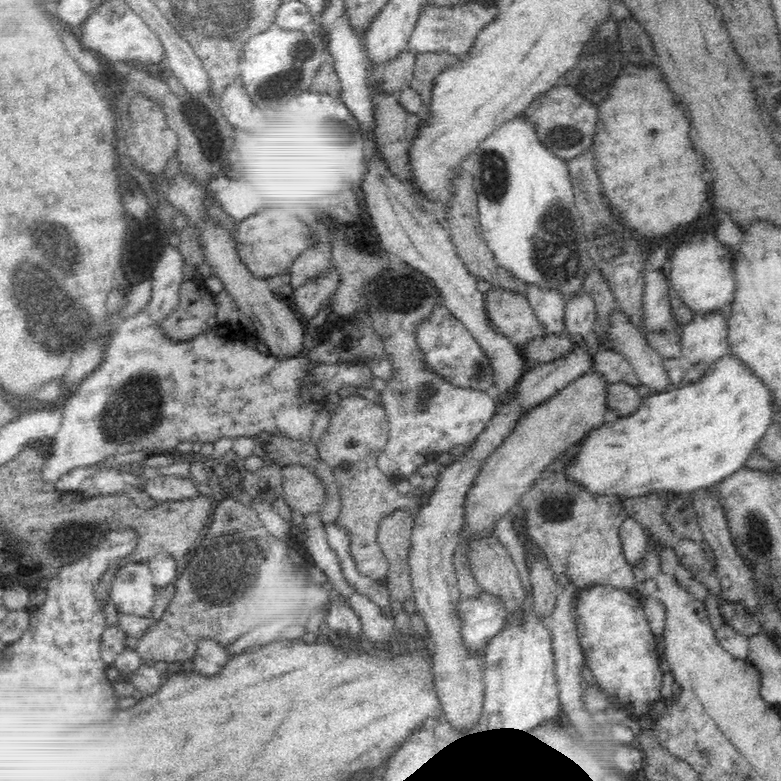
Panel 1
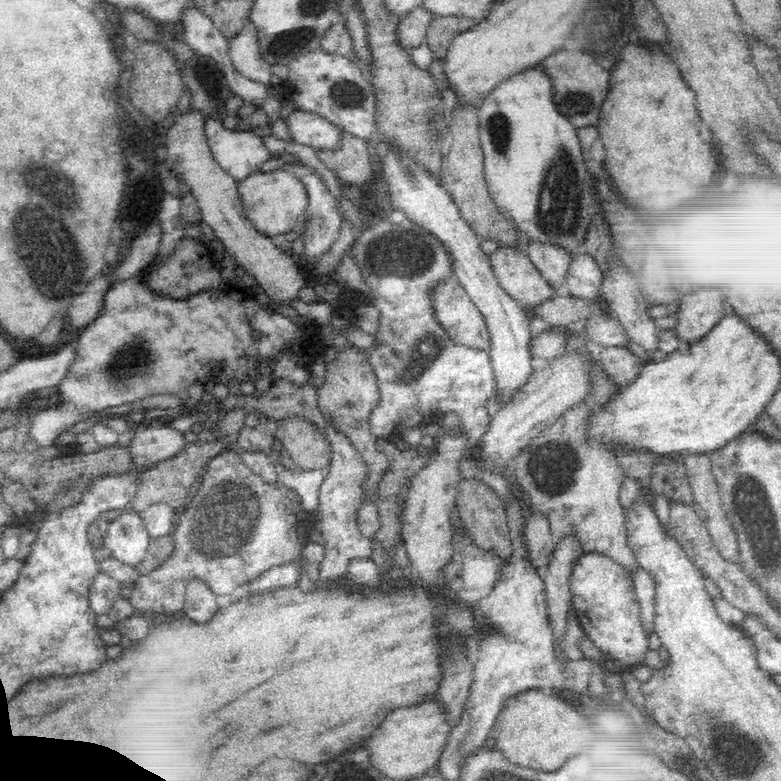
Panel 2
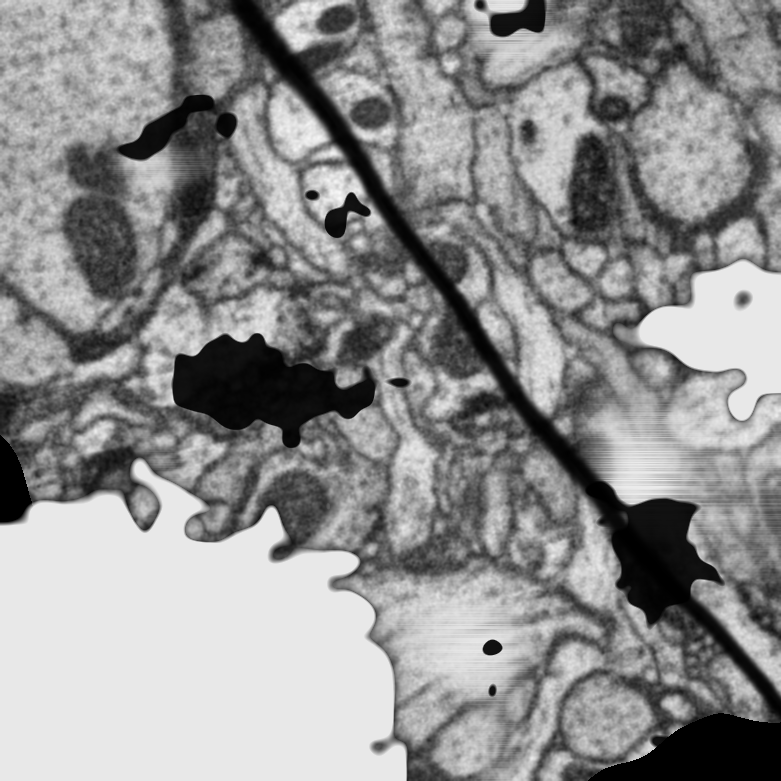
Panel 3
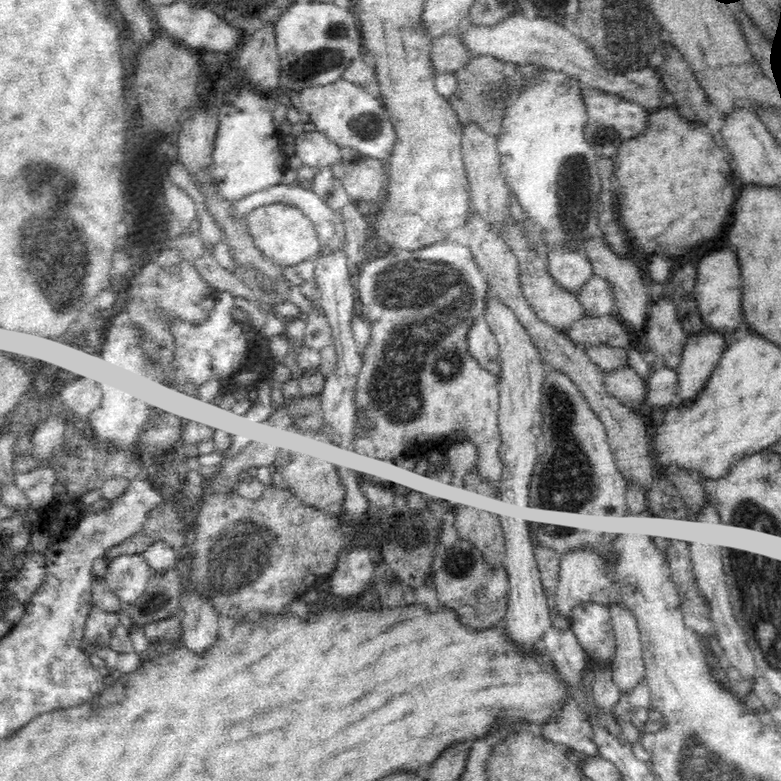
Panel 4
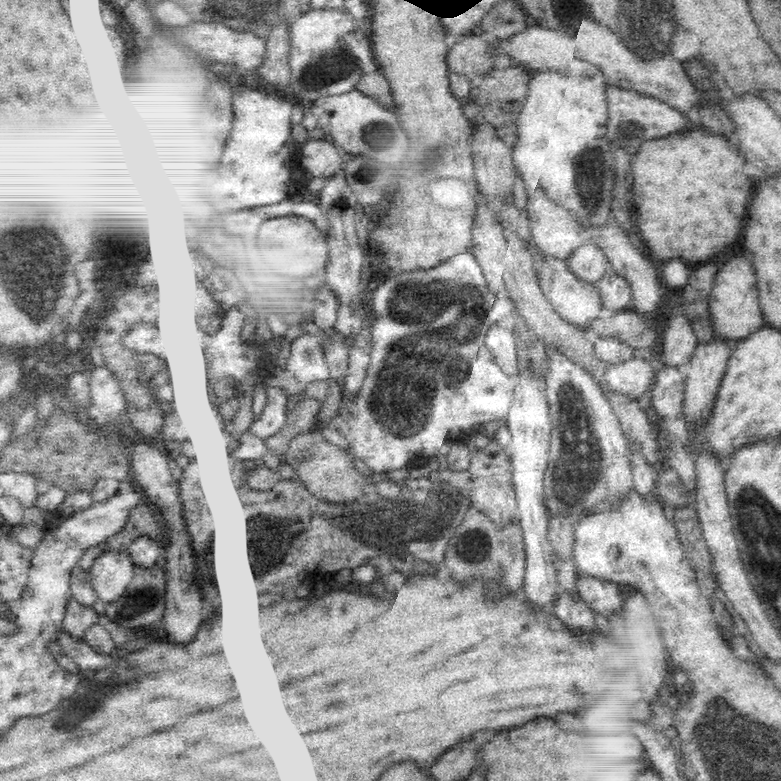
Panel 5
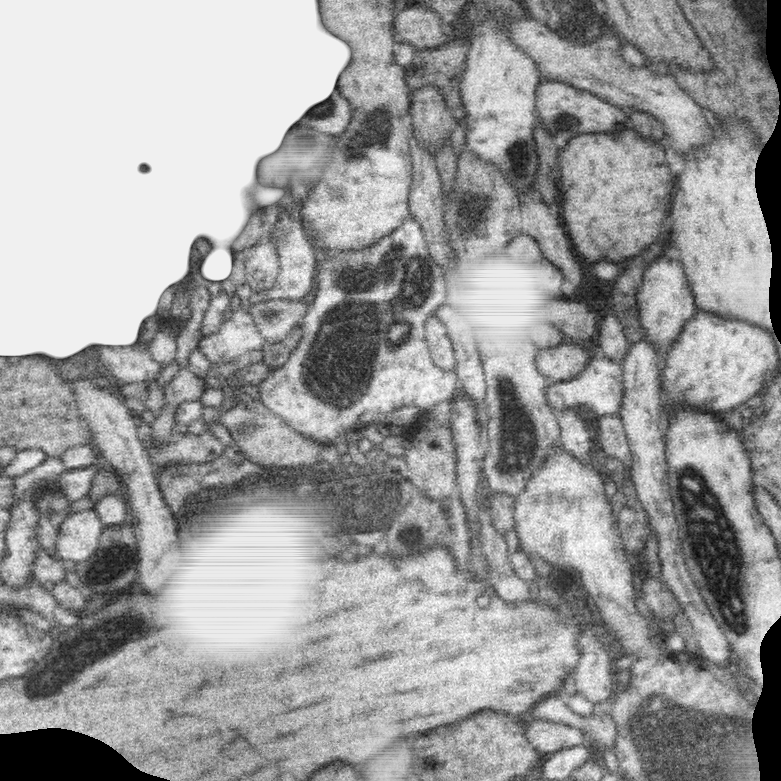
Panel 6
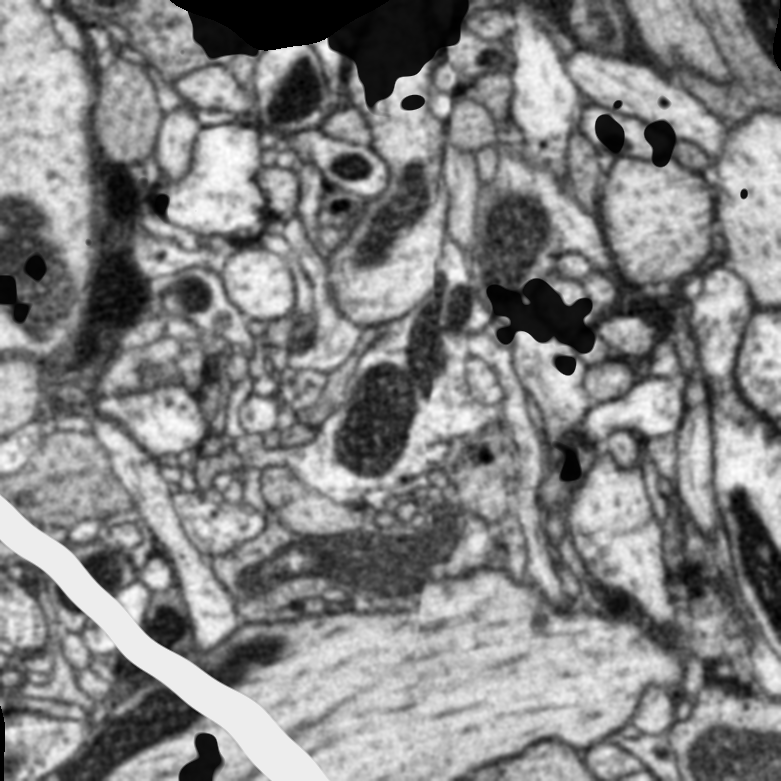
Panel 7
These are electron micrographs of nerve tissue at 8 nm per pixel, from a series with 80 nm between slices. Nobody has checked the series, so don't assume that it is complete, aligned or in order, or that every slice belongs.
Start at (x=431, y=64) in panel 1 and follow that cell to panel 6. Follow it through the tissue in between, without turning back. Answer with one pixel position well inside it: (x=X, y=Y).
(x=445, y=67)

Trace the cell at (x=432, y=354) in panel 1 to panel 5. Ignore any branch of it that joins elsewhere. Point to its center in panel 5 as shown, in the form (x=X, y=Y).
(x=500, y=340)

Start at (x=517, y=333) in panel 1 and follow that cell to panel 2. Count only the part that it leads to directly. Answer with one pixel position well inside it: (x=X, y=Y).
(x=516, y=272)

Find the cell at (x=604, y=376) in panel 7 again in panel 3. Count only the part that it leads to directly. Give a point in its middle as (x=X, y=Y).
(x=656, y=366)

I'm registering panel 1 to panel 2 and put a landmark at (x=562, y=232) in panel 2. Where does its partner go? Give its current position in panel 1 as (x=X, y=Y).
(x=560, y=266)

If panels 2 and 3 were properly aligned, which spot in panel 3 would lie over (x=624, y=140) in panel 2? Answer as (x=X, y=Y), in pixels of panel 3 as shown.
(x=656, y=145)

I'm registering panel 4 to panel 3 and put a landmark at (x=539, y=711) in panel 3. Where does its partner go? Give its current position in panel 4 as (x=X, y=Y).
(x=470, y=767)

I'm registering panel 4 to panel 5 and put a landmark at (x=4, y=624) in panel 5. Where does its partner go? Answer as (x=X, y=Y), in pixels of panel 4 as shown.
(x=25, y=620)

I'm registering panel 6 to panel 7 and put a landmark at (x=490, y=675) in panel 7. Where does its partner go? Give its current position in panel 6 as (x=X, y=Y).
(x=430, y=646)

